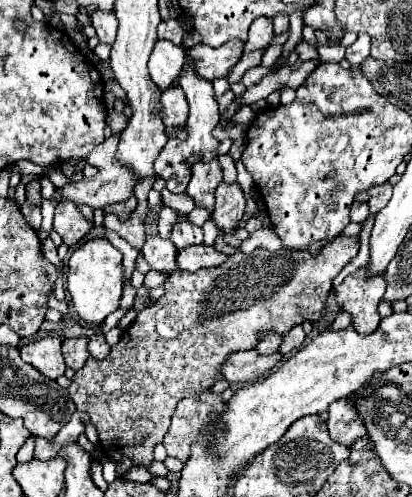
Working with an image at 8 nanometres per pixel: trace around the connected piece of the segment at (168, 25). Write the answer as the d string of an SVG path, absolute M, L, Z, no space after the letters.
M163 20L159 26L159 38L169 40L173 44L181 44L183 40L183 28L175 20Z

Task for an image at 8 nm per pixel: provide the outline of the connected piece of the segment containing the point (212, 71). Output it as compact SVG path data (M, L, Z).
M229 40L221 48L211 48L207 44L193 46L187 50L187 56L193 58L197 74L205 80L215 80L215 78L227 78L233 66L241 60L243 56L243 40Z

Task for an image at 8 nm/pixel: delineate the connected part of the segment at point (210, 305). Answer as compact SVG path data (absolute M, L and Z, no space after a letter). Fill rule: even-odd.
M337 236L319 252L319 256L299 250L269 252L257 248L253 254L237 252L215 268L201 268L197 272L175 270L165 282L167 294L159 298L157 304L147 306L137 314L135 322L123 332L121 340L111 348L111 354L105 360L89 358L85 366L77 370L69 386L71 400L79 410L85 410L91 416L91 422L99 432L103 454L117 464L117 476L123 478L133 466L151 466L153 448L167 434L177 402L209 390L229 354L253 350L259 344L261 332L285 334L303 322L317 324L323 318L333 278L357 256L357 252L359 238Z

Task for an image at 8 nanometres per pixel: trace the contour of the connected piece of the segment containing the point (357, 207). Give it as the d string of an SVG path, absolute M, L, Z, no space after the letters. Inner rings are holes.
M353 202L351 206L351 220L353 222L365 222L369 216L369 204L365 202Z

